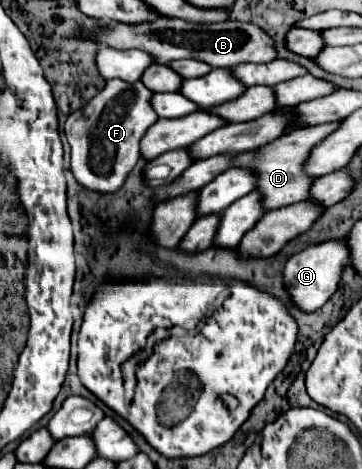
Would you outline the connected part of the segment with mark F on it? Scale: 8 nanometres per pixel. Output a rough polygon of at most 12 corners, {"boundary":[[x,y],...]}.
{"boundary":[[112,79],[66,119],[72,175],[122,189],[158,121],[152,91]]}

